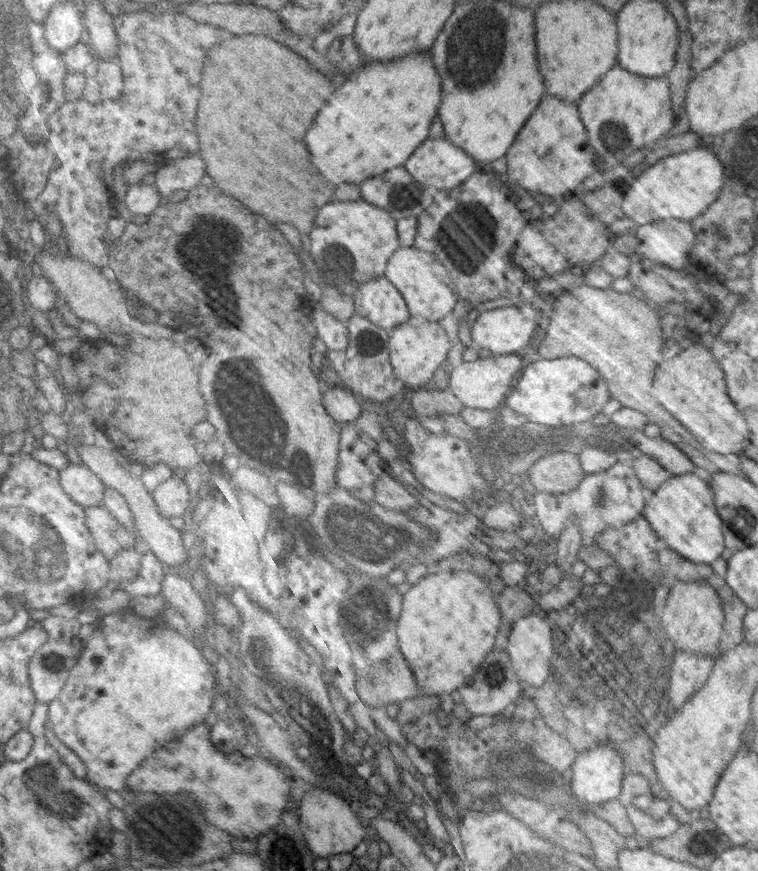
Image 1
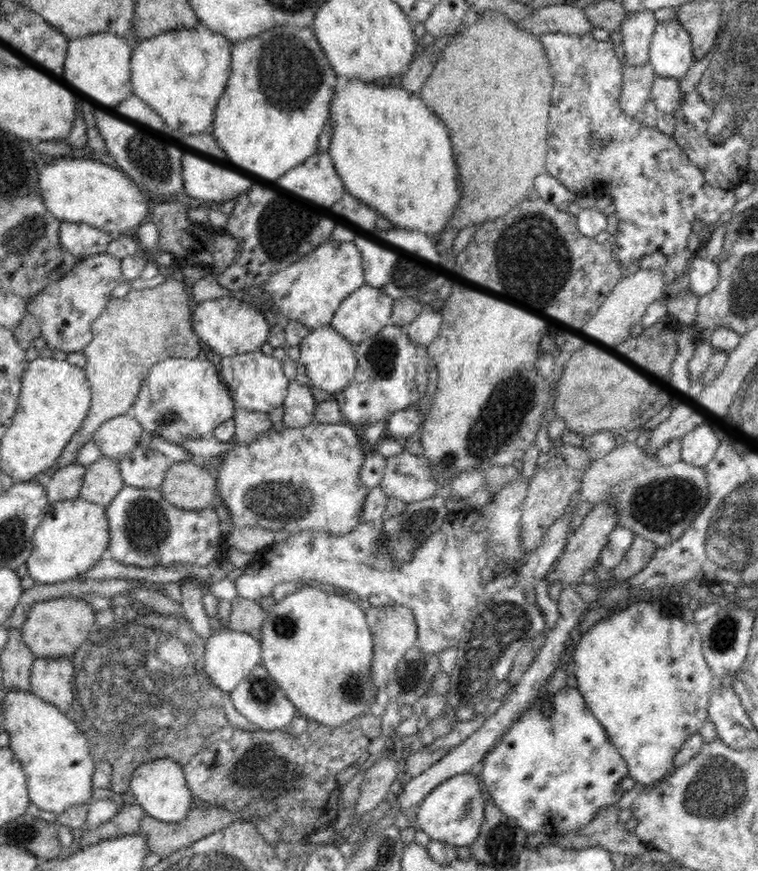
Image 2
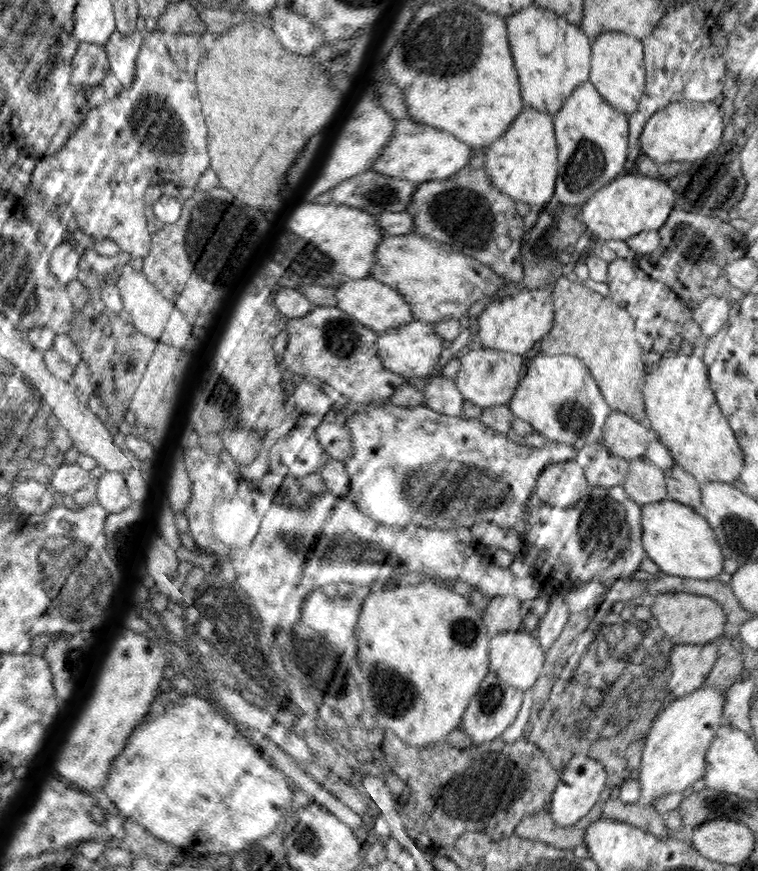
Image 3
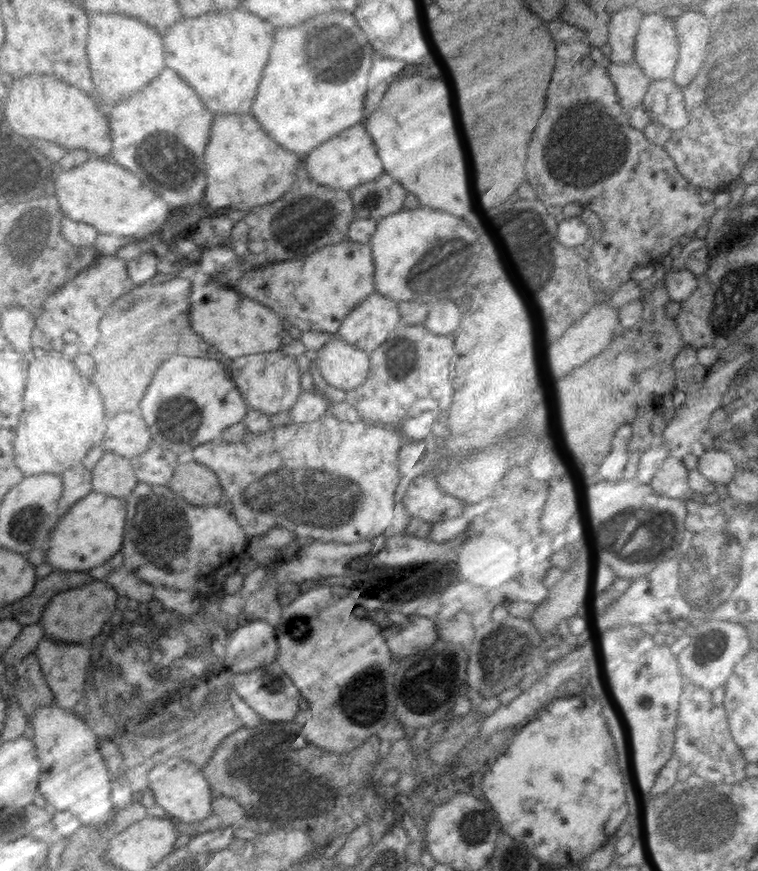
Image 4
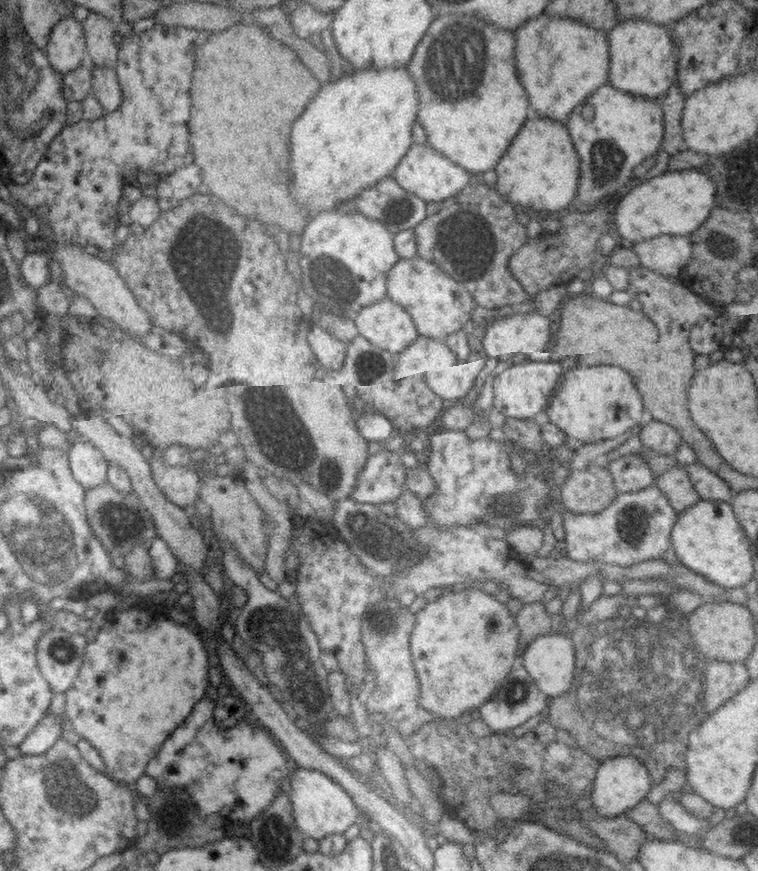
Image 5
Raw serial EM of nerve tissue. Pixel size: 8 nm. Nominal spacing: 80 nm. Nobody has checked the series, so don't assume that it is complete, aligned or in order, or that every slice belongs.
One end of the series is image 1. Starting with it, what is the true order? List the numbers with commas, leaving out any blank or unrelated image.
1, 5, 2, 3, 4

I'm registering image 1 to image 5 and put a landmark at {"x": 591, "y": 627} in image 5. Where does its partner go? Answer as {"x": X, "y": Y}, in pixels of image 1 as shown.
{"x": 563, "y": 607}

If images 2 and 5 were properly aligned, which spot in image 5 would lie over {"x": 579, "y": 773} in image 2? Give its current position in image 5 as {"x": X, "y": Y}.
{"x": 197, "y": 776}

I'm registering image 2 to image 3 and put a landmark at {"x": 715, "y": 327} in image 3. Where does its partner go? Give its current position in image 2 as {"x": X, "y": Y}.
{"x": 6, "y": 329}

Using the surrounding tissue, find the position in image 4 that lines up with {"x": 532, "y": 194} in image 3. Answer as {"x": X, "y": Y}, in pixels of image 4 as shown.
{"x": 226, "y": 195}

